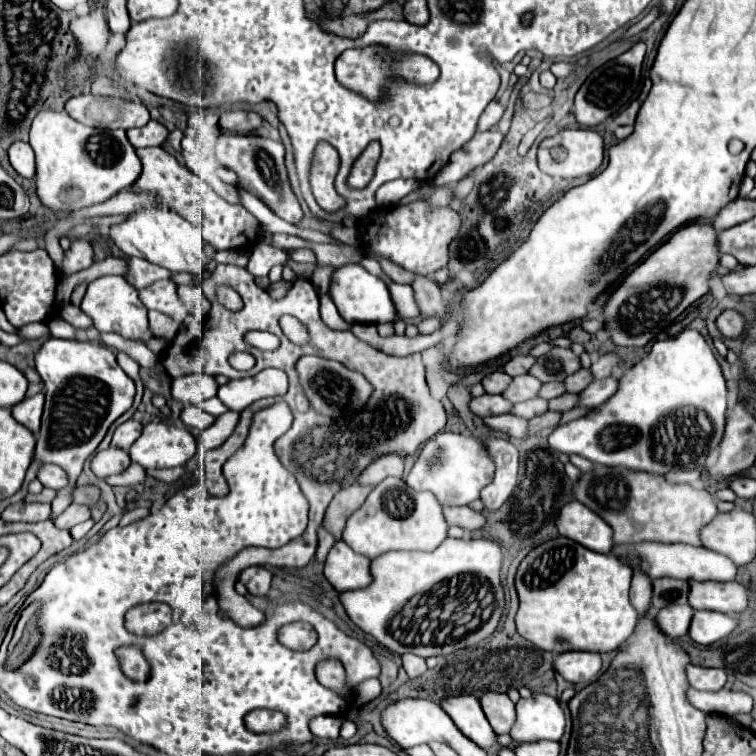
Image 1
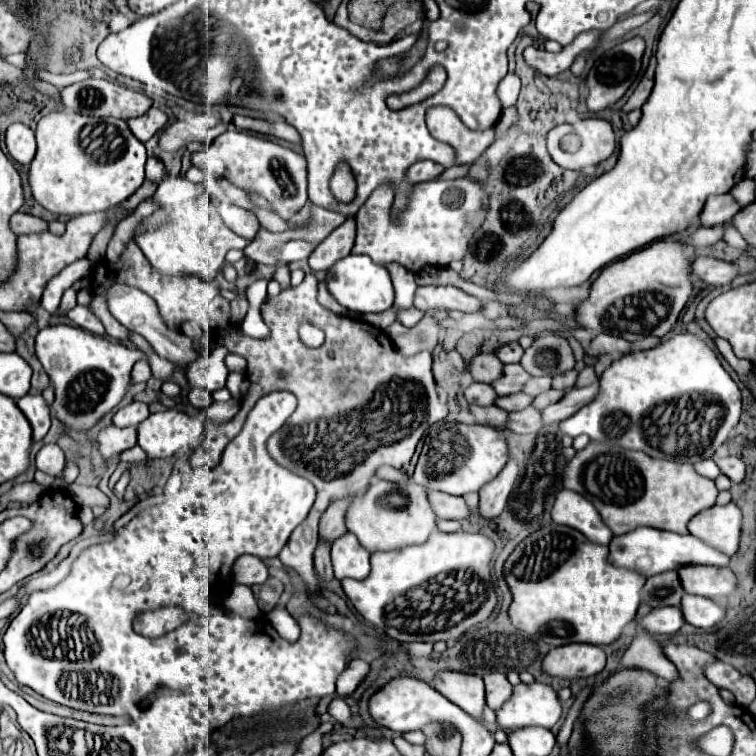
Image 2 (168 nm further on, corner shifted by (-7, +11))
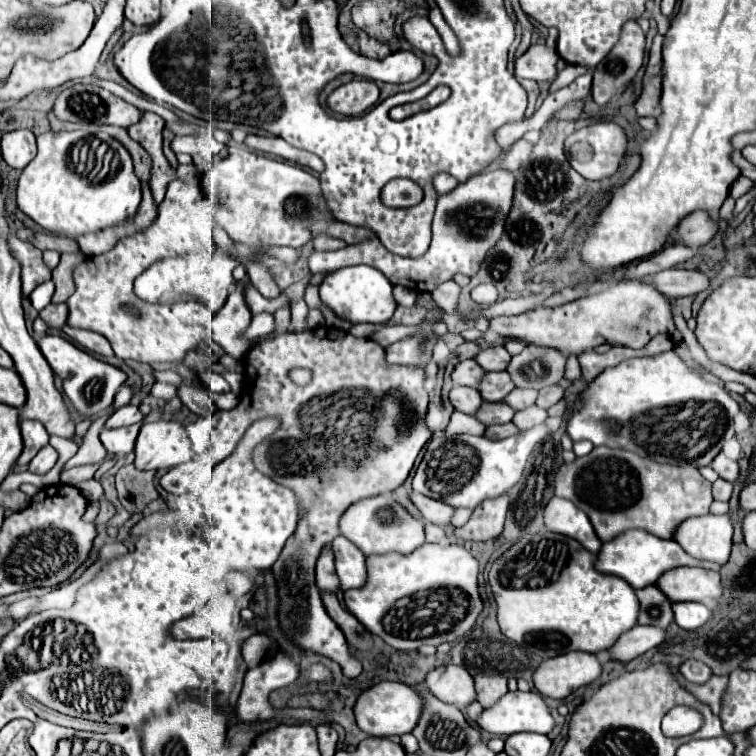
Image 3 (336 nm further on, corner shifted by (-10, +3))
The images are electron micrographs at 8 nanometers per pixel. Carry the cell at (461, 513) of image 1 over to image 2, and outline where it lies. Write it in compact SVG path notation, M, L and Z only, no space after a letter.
M429 491L427 497L435 515L441 519L465 519L469 515L469 507L465 505L463 497L447 495L441 491Z

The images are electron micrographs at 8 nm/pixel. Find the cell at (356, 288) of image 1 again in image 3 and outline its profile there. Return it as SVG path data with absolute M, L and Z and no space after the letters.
M368 265L342 267L330 273L320 285L320 299L340 319L350 321L350 323L388 323L396 309L392 283L384 277L384 273Z

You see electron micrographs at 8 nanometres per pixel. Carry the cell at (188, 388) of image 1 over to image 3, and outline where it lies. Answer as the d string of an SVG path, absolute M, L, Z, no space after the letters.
M206 369L204 373L200 373L200 379L202 379L204 385L208 385L208 389L212 393L226 393L226 391L230 391L230 385L226 383L226 379L220 373L212 371L212 369Z

